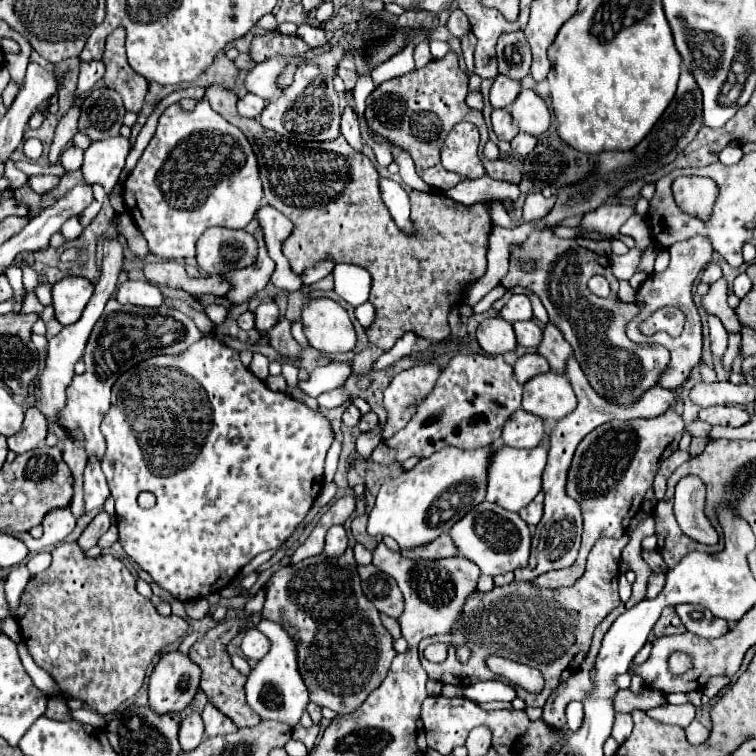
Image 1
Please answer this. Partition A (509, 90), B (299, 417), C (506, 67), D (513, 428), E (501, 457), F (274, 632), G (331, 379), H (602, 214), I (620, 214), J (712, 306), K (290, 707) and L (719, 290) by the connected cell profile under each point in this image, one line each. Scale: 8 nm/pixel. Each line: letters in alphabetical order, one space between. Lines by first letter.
A
B
C
D
E
F K
G
H I
J L

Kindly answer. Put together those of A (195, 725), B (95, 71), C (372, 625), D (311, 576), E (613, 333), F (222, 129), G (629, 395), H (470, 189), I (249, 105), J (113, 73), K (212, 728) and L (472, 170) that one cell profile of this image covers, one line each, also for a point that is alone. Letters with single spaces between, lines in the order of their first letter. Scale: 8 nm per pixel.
A
B
C D
E G
F
H
I
J
K
L

